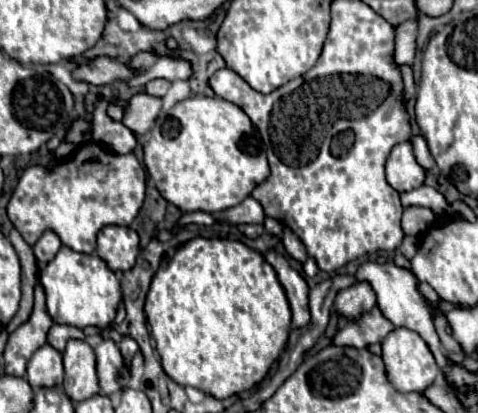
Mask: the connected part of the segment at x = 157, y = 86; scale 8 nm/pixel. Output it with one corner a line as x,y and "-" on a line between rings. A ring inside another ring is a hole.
150,80
150,82
144,86
144,92
162,98
162,96
166,96
168,88
170,88
170,82
168,82
168,80

